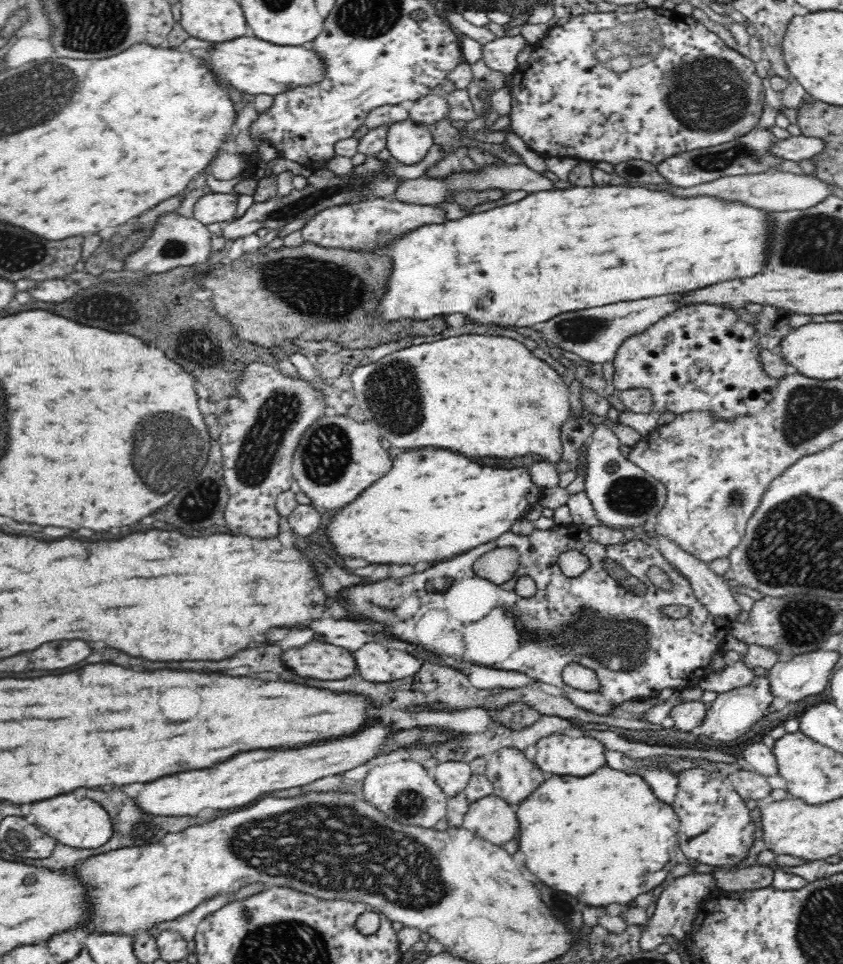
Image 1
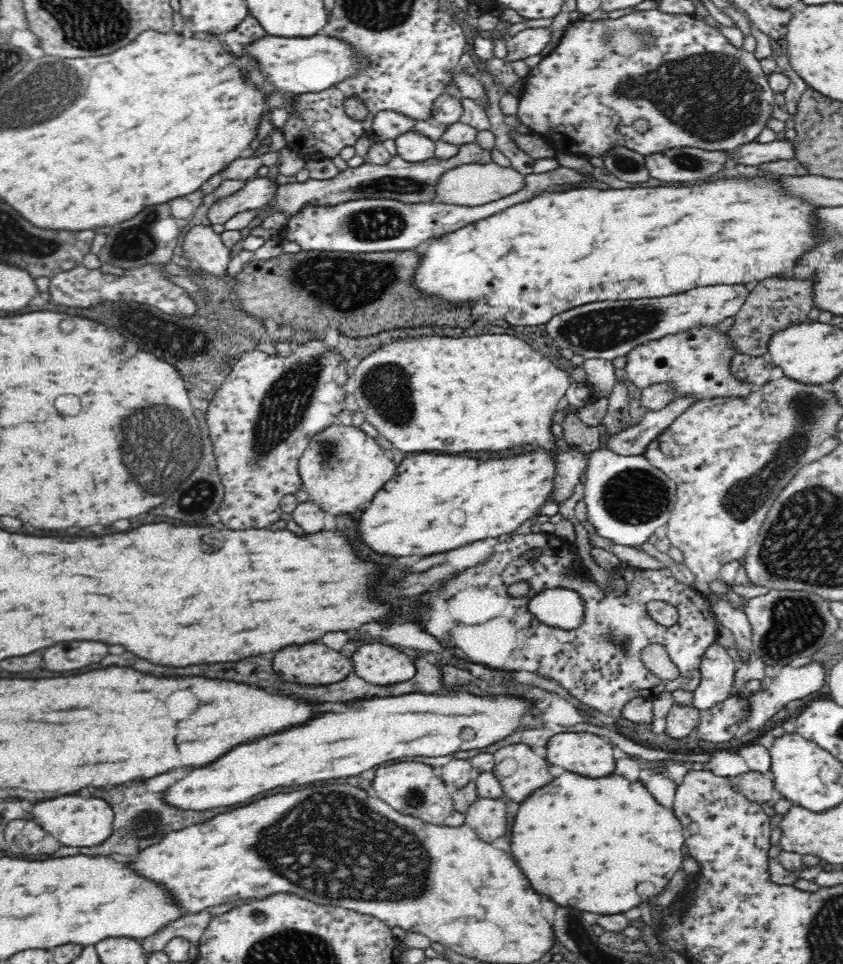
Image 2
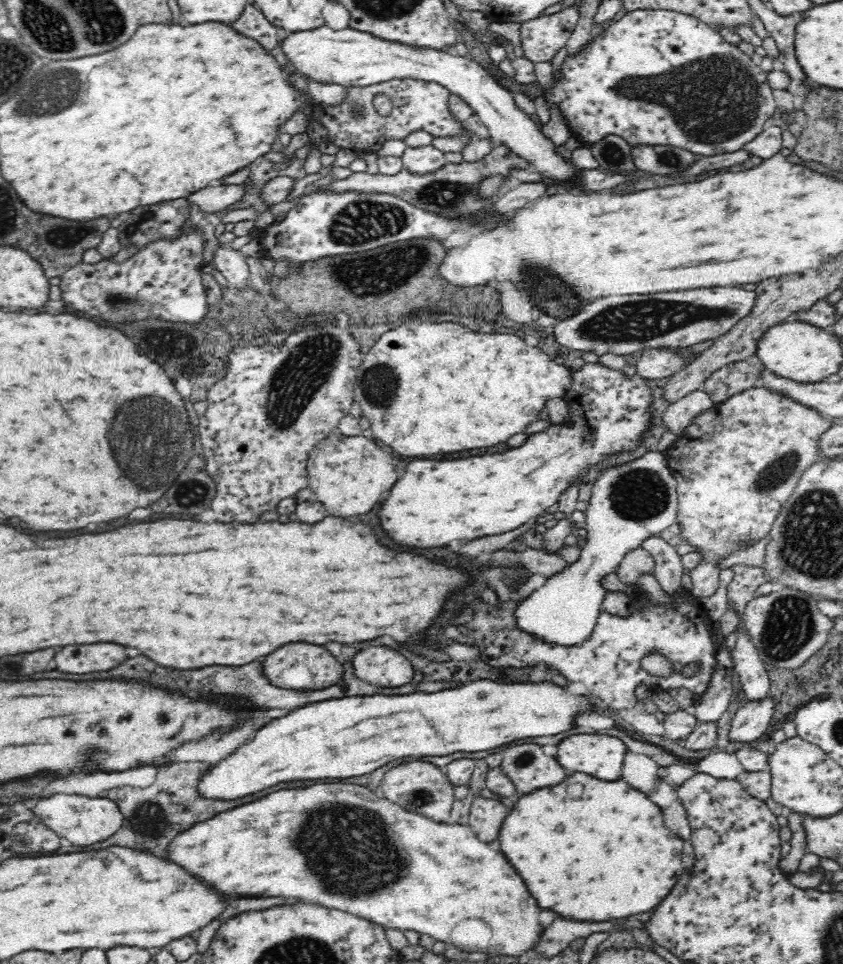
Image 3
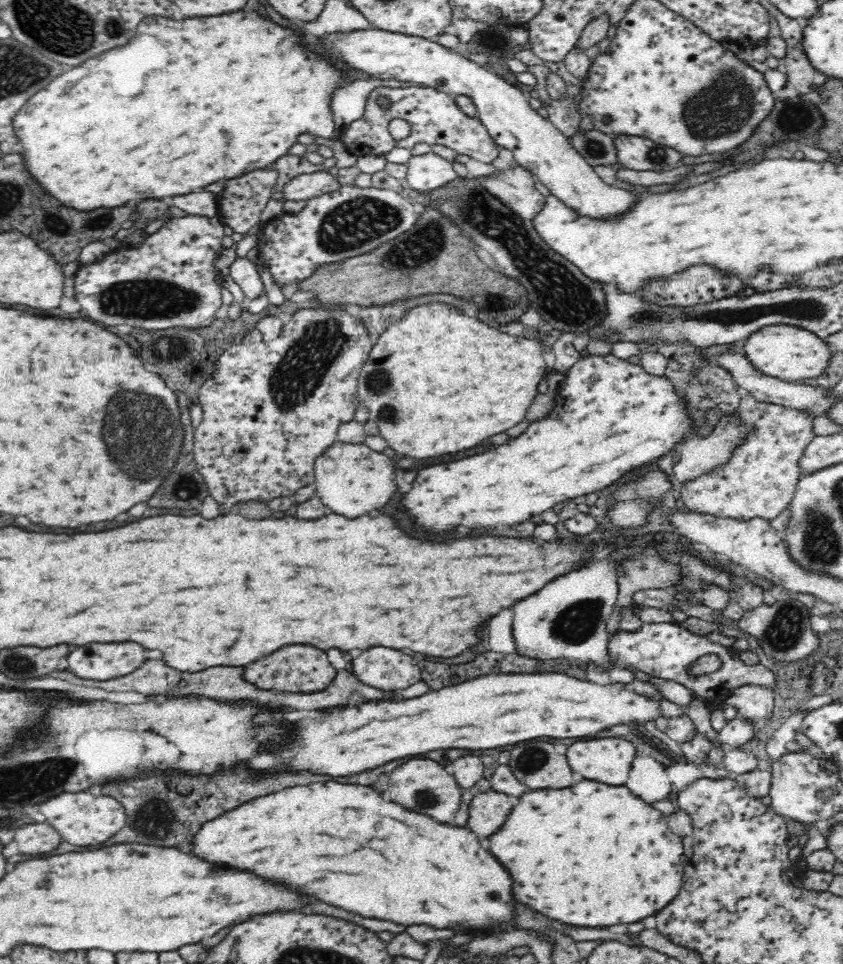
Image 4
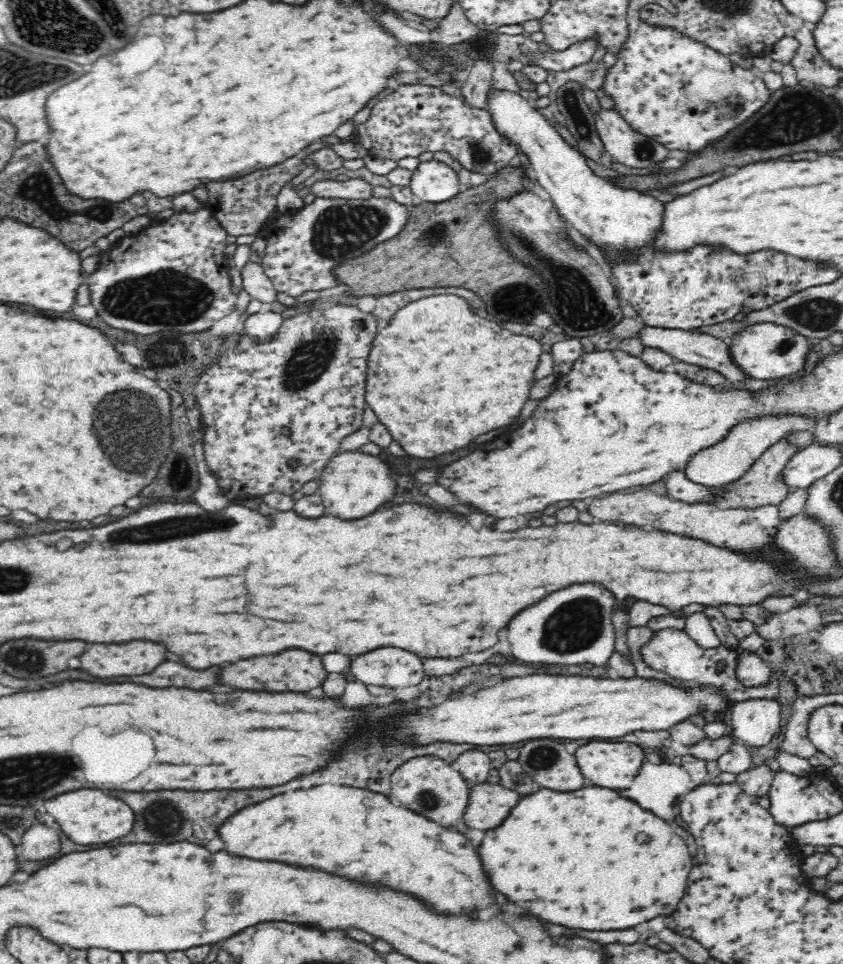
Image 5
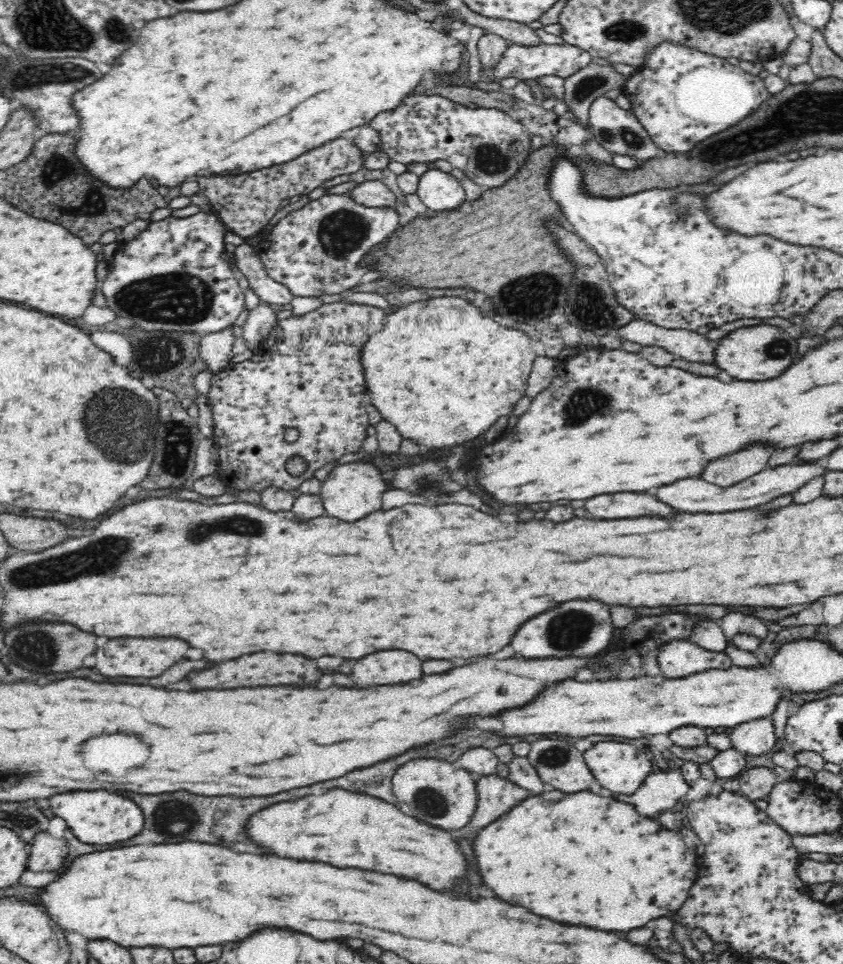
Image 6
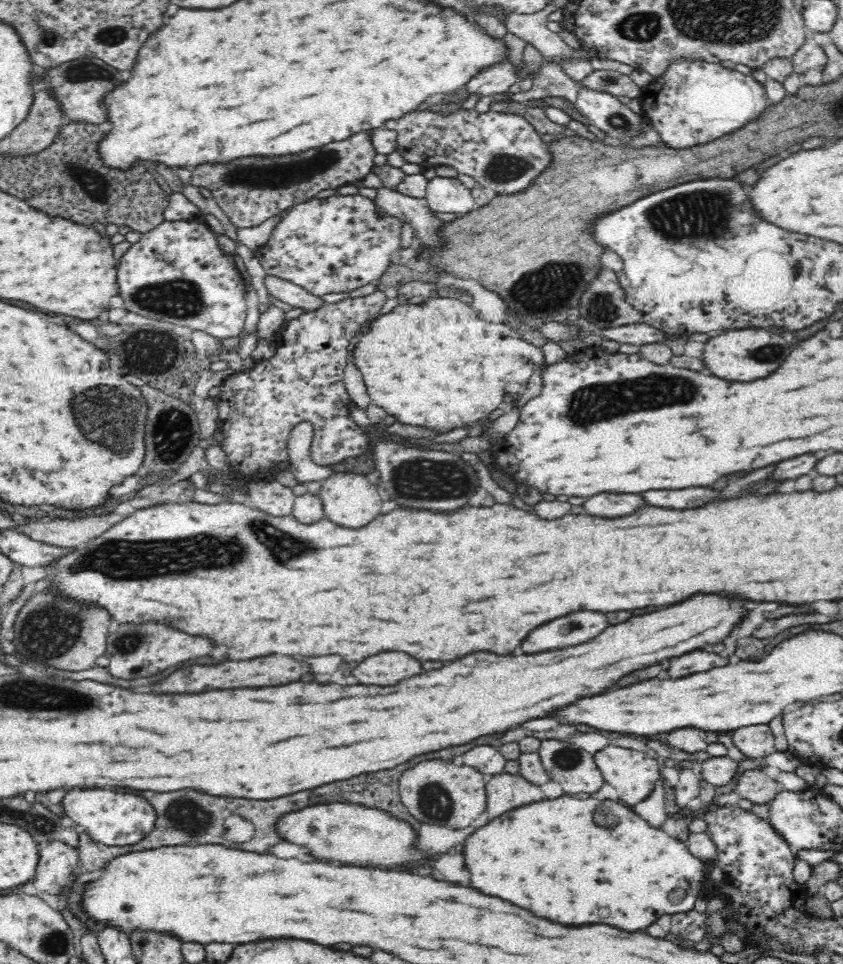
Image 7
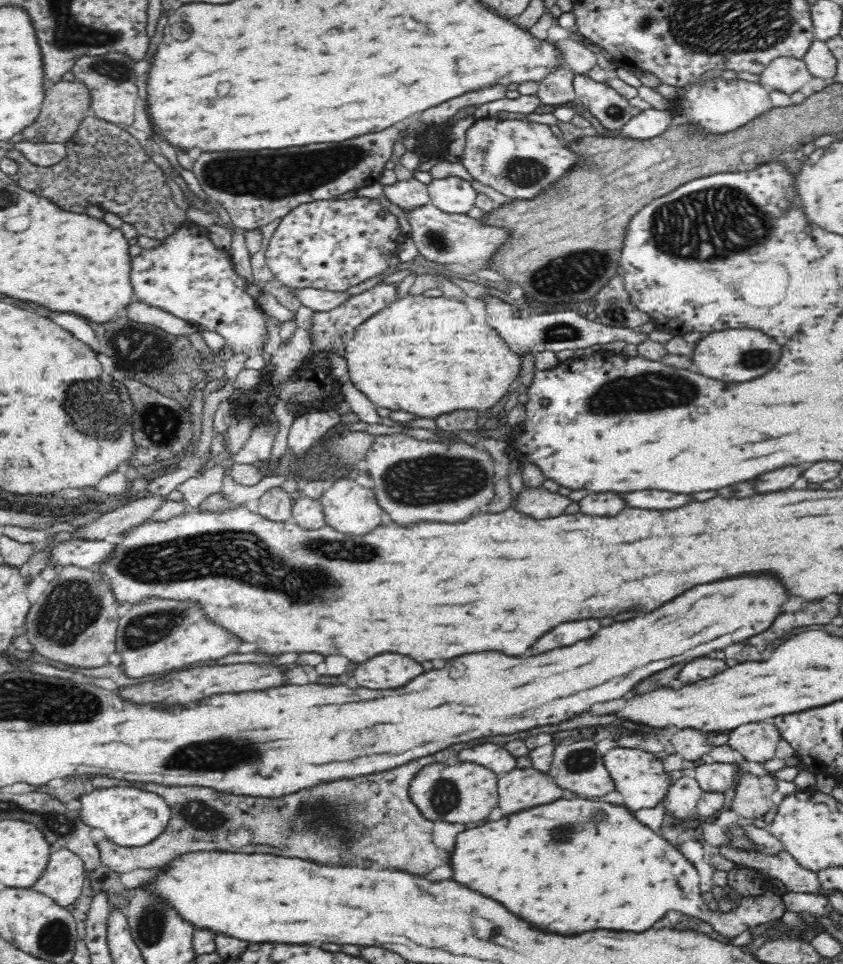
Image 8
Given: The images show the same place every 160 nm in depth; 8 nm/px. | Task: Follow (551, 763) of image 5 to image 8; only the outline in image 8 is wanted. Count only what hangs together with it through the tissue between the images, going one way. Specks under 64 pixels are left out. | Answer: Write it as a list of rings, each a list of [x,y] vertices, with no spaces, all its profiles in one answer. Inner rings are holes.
[[[591,739],[580,741],[566,741],[556,746],[554,761],[549,770],[550,776],[555,779],[560,788],[582,794],[582,798],[600,798],[617,790],[610,772],[604,766],[604,754],[596,748],[596,742]]]

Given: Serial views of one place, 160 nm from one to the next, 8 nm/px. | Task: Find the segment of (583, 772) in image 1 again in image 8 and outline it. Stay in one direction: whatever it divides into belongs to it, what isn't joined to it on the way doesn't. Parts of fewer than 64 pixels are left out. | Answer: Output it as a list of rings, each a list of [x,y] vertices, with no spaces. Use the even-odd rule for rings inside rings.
[[[612,748],[604,758],[616,786],[617,791],[626,798],[626,808],[629,810],[642,810],[642,808],[656,808],[673,786],[673,781],[666,774],[662,760],[658,760],[650,752],[642,752],[636,748]]]

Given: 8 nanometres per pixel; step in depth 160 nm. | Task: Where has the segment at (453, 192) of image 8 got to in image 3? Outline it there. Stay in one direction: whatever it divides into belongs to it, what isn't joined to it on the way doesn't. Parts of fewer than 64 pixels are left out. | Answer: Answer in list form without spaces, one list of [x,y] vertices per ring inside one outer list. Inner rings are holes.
[[[431,145],[407,146],[401,156],[404,168],[415,176],[428,176],[442,170],[448,163],[445,153]]]

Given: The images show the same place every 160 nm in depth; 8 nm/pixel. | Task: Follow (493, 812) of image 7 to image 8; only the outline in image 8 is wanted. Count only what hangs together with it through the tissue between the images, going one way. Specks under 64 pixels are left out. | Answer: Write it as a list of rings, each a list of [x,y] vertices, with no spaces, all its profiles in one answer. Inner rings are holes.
[[[515,768],[499,778],[500,808],[503,817],[530,807],[550,804],[564,798],[564,789],[548,773],[536,768]]]

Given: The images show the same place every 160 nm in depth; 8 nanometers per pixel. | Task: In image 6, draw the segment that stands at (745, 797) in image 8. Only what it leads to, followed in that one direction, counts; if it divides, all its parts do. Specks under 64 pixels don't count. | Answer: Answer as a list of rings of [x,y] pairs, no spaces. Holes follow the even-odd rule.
[[[763,767],[750,768],[738,777],[741,795],[752,801],[766,799],[779,782],[773,769]]]

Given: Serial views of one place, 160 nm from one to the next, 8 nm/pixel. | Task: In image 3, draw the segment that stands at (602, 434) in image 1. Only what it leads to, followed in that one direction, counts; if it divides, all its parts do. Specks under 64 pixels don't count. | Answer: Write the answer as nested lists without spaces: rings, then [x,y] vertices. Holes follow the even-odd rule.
[[[654,450],[640,458],[610,466],[600,472],[592,487],[592,494],[585,510],[586,544],[576,562],[567,564],[560,572],[555,572],[546,580],[544,586],[537,588],[526,600],[514,609],[517,628],[525,634],[531,634],[546,645],[582,646],[590,640],[596,628],[608,590],[604,588],[604,578],[614,574],[624,555],[634,548],[640,548],[641,542],[650,535],[657,535],[668,528],[677,518],[678,504],[677,480],[667,465],[664,452]]]

